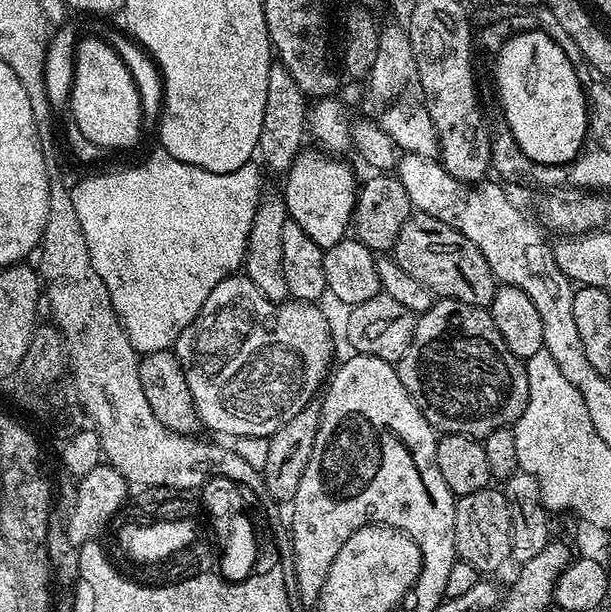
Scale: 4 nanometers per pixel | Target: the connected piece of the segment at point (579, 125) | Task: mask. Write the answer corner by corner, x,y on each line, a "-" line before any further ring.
542,30
516,32
503,44
493,61
498,107
508,120
509,130
521,148
535,163
569,164
583,148
587,134
587,102
584,85
579,85
579,72
561,48

